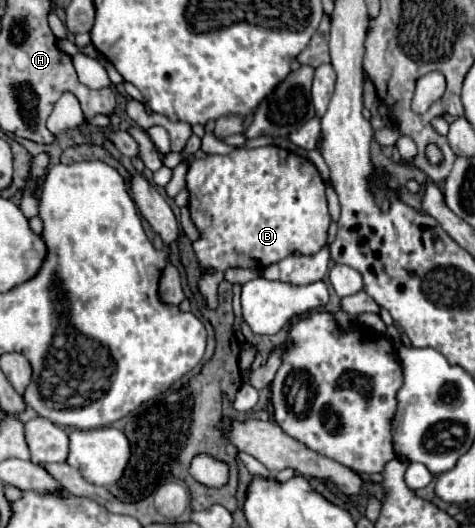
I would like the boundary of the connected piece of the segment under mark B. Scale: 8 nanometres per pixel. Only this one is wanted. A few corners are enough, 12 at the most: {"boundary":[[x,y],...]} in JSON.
{"boundary":[[285,147],[187,169],[199,291],[227,269],[313,255],[331,223],[317,167]]}

